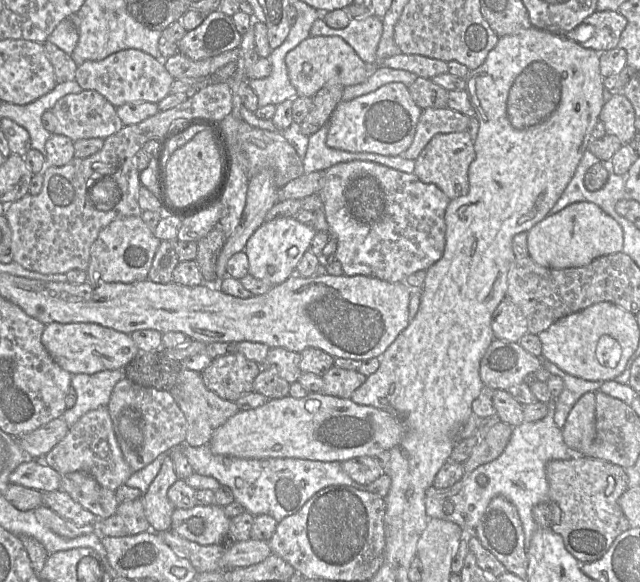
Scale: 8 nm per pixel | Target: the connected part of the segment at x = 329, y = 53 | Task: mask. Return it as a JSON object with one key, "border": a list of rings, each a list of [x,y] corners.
{"border":[[[309,36],[285,57],[288,76],[298,96],[313,97],[324,86],[352,86],[363,83],[377,67],[366,64],[354,49],[338,36]]]}

